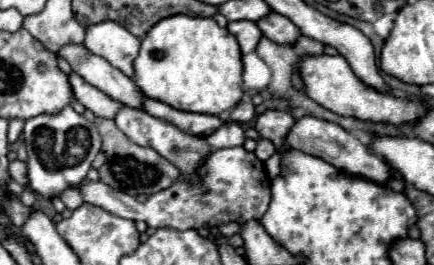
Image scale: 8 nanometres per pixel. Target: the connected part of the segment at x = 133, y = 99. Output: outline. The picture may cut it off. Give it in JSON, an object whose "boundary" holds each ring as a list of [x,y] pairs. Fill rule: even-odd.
{"boundary":[[[69,44],[59,52],[59,56],[63,56],[71,64],[71,68],[79,76],[83,76],[89,84],[93,84],[107,96],[113,96],[113,100],[117,100],[129,108],[143,110],[141,94],[135,88],[135,82],[129,76],[125,76],[123,72],[117,72],[117,68],[113,68],[101,56],[91,54],[83,44],[79,44],[79,46]]]}

